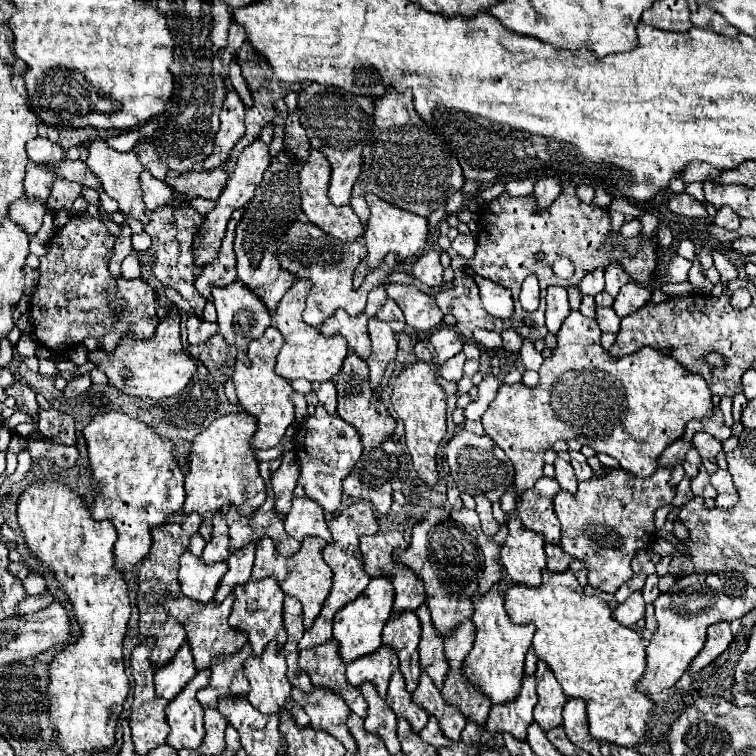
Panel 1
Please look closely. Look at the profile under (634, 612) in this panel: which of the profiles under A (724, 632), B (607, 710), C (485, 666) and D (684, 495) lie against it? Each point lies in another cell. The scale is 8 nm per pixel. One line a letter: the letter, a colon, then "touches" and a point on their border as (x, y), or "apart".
A: apart
B: touches (620, 622)
C: apart
D: apart

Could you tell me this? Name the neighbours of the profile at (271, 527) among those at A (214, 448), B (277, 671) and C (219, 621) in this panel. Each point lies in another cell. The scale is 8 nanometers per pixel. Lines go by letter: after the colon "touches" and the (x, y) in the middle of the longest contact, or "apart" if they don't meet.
A: touches (251, 511)
B: apart
C: apart

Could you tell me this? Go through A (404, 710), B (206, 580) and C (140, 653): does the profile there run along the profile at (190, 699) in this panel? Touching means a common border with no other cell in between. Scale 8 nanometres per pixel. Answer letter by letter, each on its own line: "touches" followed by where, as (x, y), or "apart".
A: apart
B: apart
C: touches (167, 721)

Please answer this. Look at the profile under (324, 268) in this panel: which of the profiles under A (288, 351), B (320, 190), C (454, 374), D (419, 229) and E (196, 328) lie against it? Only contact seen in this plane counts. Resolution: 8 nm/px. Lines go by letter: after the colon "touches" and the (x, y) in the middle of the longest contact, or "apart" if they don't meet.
A: touches (305, 301)
B: touches (330, 234)
C: apart
D: touches (386, 256)
E: apart

